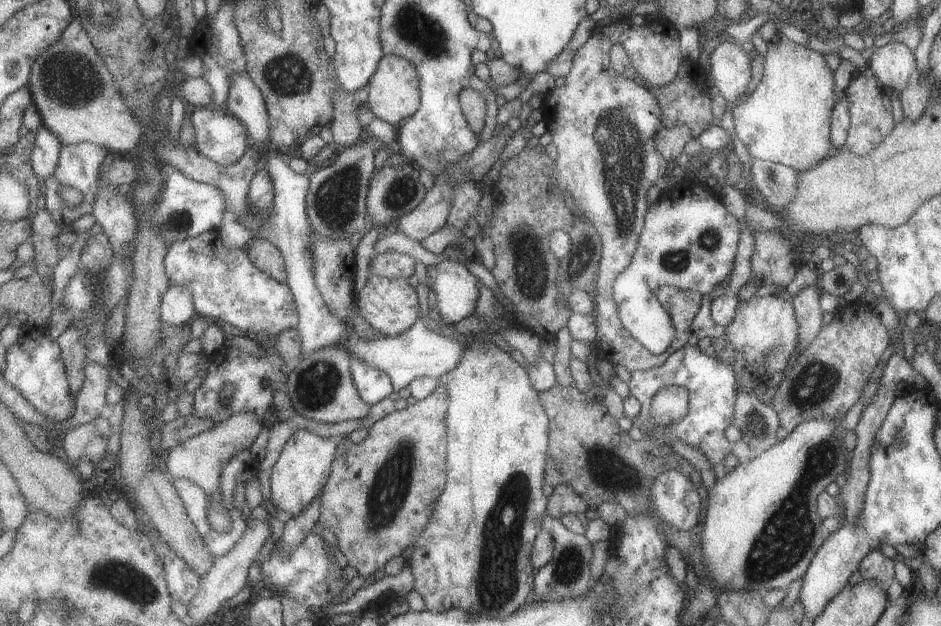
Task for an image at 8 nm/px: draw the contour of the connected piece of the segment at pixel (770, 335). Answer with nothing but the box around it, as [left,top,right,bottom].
[723,296,799,374]

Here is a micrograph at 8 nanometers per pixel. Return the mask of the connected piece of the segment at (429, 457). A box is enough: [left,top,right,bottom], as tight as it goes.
[320,384,449,579]

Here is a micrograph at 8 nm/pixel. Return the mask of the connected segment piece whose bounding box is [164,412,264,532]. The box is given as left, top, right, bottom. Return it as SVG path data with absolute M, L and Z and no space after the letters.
M238 413L231 419L215 425L209 431L179 444L173 449L164 465L171 478L191 481L203 488L208 495L208 504L204 508L207 518L217 532L229 532L233 530L233 518L224 505L222 494L222 475L224 468L231 463L240 453L250 451L263 431L264 424L258 420L254 413Z

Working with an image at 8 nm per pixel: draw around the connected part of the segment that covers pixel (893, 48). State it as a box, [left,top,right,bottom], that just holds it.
[865,42,916,94]

